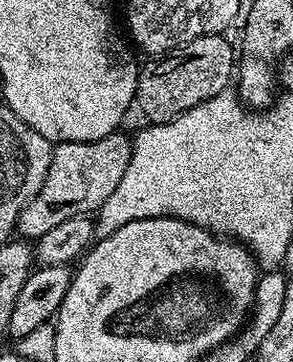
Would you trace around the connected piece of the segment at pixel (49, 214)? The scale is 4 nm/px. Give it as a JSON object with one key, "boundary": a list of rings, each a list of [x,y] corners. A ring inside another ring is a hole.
{"boundary":[[[118,130],[95,142],[57,144],[53,149],[47,176],[43,178],[43,184],[39,186],[35,198],[31,198],[31,202],[27,202],[19,214],[16,231],[22,237],[36,238],[47,234],[47,230],[59,226],[59,222],[66,218],[96,213],[103,202],[111,198],[115,186],[119,186],[123,173],[127,170],[127,162],[131,162],[133,142],[123,133],[124,131]]]}

